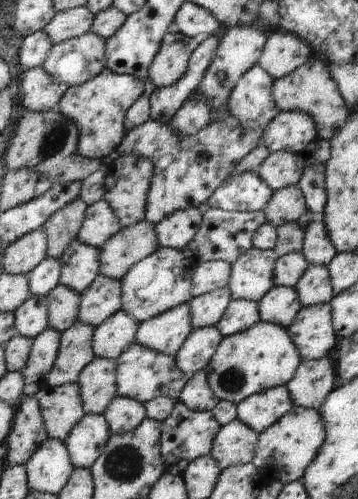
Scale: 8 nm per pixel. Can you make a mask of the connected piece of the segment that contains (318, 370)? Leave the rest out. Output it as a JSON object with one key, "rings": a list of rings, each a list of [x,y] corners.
{"rings":[[[323,357],[320,359],[301,361],[297,367],[293,378],[286,384],[294,406],[320,410],[327,395],[335,388],[336,367],[333,357]]]}

